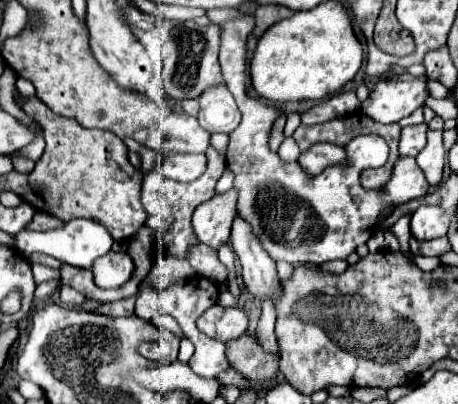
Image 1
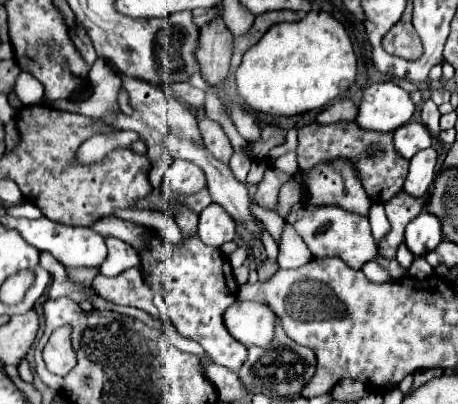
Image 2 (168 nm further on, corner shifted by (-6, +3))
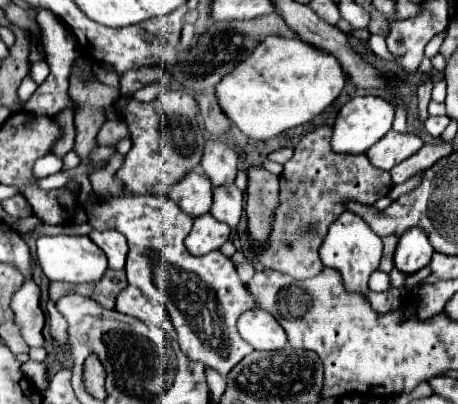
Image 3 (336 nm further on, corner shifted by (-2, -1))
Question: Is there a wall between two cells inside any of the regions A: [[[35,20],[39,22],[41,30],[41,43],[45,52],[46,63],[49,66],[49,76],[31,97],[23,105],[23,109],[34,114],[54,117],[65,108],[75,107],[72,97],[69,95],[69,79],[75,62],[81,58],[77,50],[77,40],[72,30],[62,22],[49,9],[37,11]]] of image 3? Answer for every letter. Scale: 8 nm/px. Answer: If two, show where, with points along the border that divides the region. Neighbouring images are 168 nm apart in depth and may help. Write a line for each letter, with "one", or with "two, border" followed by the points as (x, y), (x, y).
A: one

